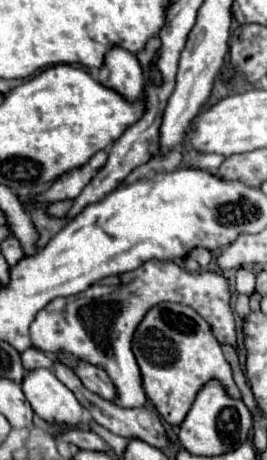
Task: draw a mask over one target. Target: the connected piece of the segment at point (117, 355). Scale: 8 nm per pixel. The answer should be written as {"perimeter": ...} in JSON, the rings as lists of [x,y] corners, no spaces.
{"perimeter":[[[149,260],[141,264],[141,268],[127,272],[121,278],[123,282],[115,288],[91,286],[89,290],[73,296],[63,312],[59,312],[59,300],[47,304],[31,324],[31,342],[35,348],[41,348],[49,354],[67,352],[73,358],[81,358],[93,366],[103,368],[117,390],[113,404],[121,408],[137,408],[147,402],[145,390],[141,386],[141,372],[131,352],[131,338],[145,312],[163,300],[191,306],[209,322],[219,342],[233,346],[237,344],[233,310],[229,306],[229,284],[221,274],[209,270],[197,274],[183,270],[177,262]]]}

